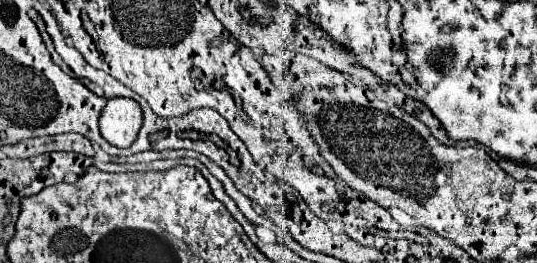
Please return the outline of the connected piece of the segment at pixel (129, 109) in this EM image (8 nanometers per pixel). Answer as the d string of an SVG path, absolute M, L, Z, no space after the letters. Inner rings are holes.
M114 97L100 115L102 137L116 147L130 147L142 127L142 109L136 101Z

